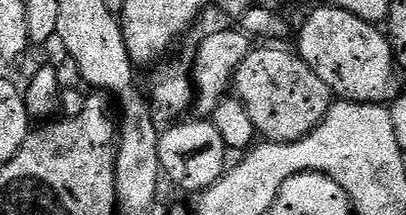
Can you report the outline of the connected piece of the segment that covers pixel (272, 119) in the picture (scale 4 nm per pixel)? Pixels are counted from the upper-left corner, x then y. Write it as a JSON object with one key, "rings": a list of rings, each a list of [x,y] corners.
{"rings":[[[287,46],[252,47],[249,58],[245,58],[245,62],[241,62],[241,66],[235,71],[233,88],[245,110],[249,110],[249,118],[253,118],[256,133],[264,141],[273,144],[296,144],[326,118],[327,112],[333,106],[333,97],[329,86],[325,86],[325,82],[321,82],[321,78],[317,78],[317,74],[309,70],[307,63],[299,57],[298,51],[291,49],[290,52],[283,47]]]}

